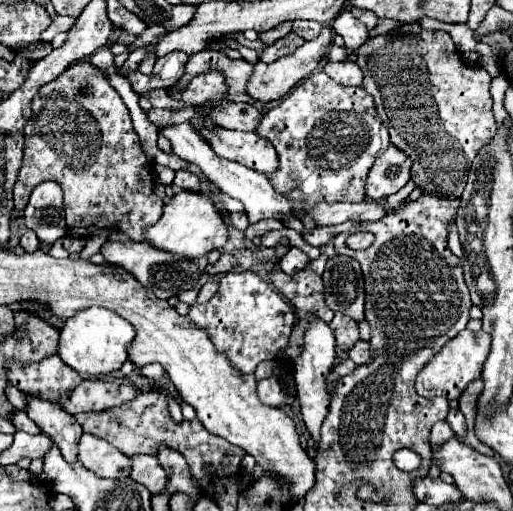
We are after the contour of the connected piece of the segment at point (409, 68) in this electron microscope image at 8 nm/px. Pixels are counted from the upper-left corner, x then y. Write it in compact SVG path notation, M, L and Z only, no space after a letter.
M413 21L413 23L403 23L399 25L397 29L385 33L385 35L379 35L379 37L373 37L369 39L367 43L363 43L359 49L357 49L357 63L363 71L363 89L373 95L375 99L375 109L377 109L377 115L381 117L383 125L387 125L389 129L389 135L391 135L391 143L395 147L399 147L403 153L407 153L407 157L411 157L413 165L411 165L411 179L423 187L423 191L427 193L437 193L437 195L443 195L443 197L449 197L449 199L457 199L461 197L463 189L465 189L465 181L467 181L467 173L471 169L471 161L475 159L475 155L481 151L481 147L489 145L497 133L497 125L495 125L495 117L493 117L493 99L491 99L491 93L489 93L489 83L491 83L491 75L485 71L485 67L475 67L475 65L469 65L465 61L461 61L461 55L451 39L449 33L445 31L427 31L421 27L419 21Z

